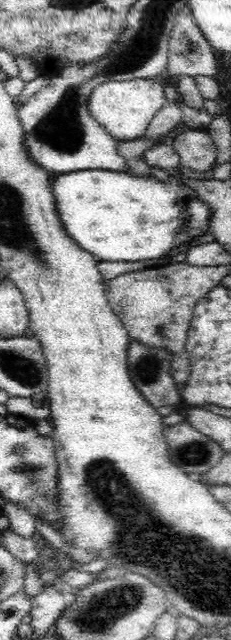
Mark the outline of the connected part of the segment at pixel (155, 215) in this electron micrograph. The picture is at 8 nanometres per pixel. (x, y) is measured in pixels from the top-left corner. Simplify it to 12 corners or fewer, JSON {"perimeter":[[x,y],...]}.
{"perimeter":[[104,169],[52,180],[99,261],[166,261],[209,233],[181,182]]}

